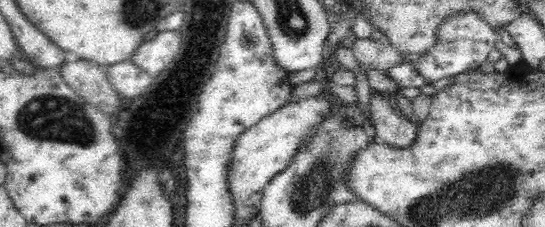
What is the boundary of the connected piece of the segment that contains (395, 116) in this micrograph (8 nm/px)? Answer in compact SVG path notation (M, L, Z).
M374 92L369 102L368 114L372 118L375 142L405 148L410 147L415 140L417 126L402 116L392 98Z

